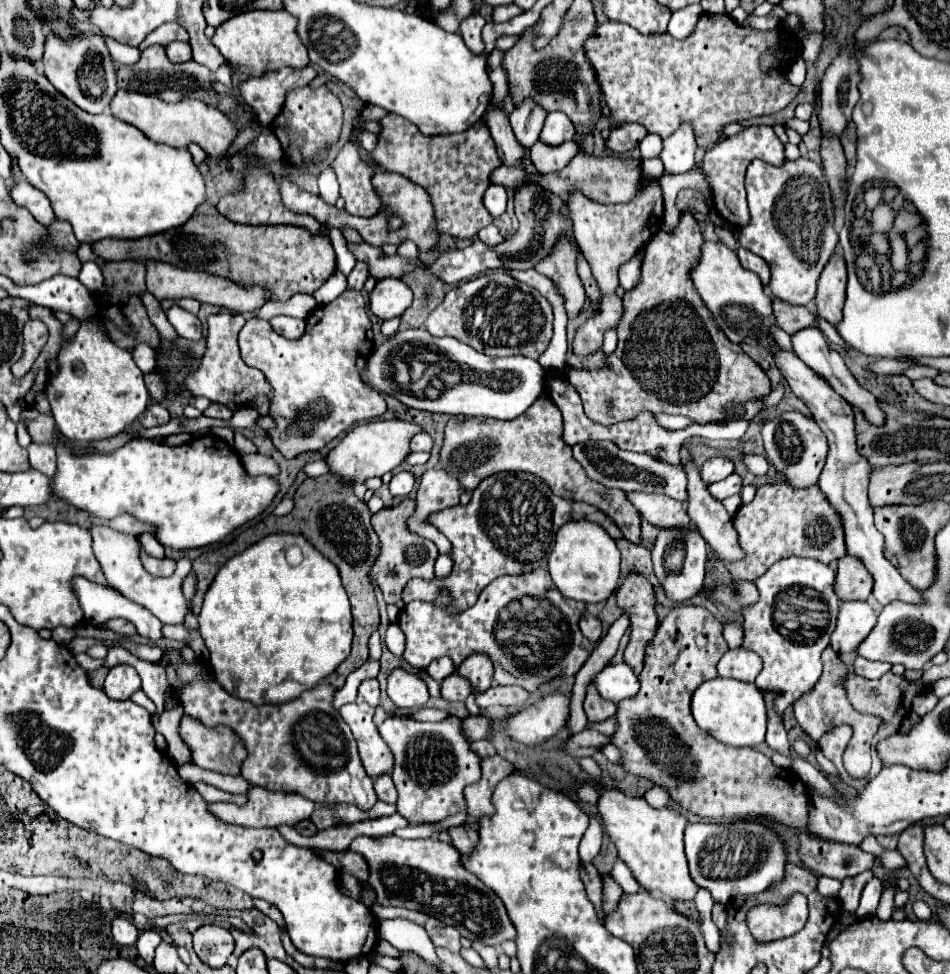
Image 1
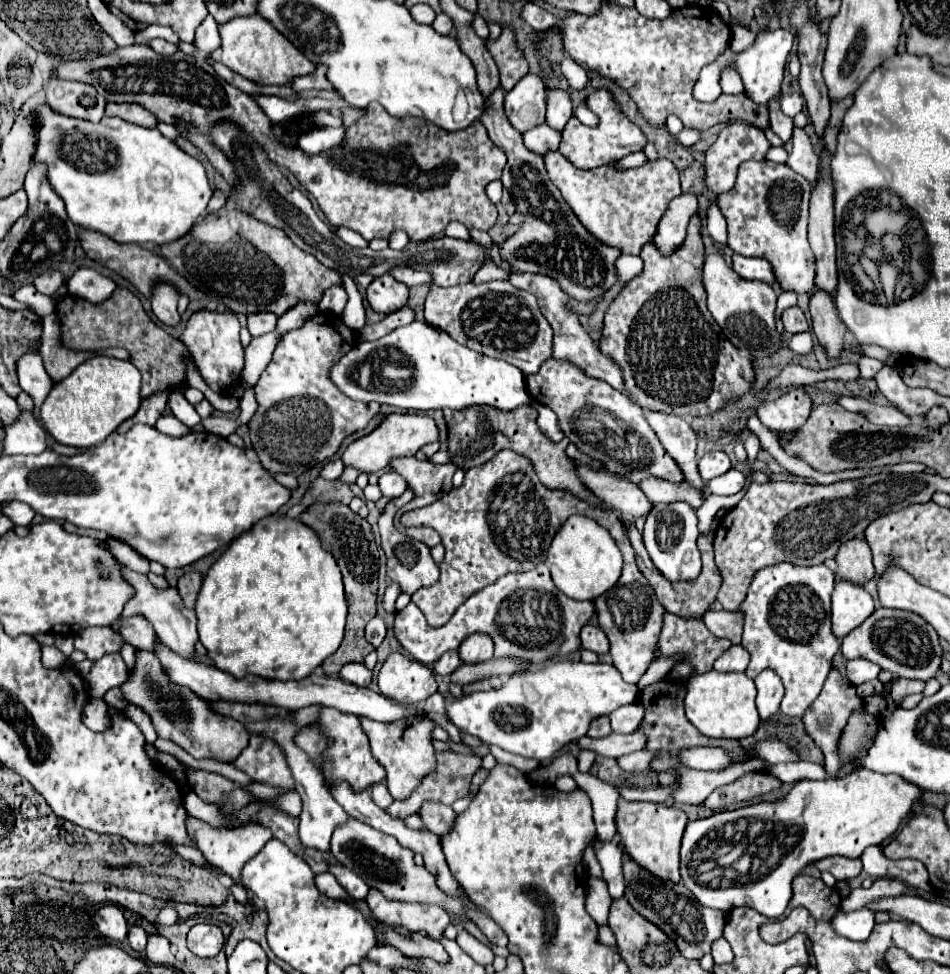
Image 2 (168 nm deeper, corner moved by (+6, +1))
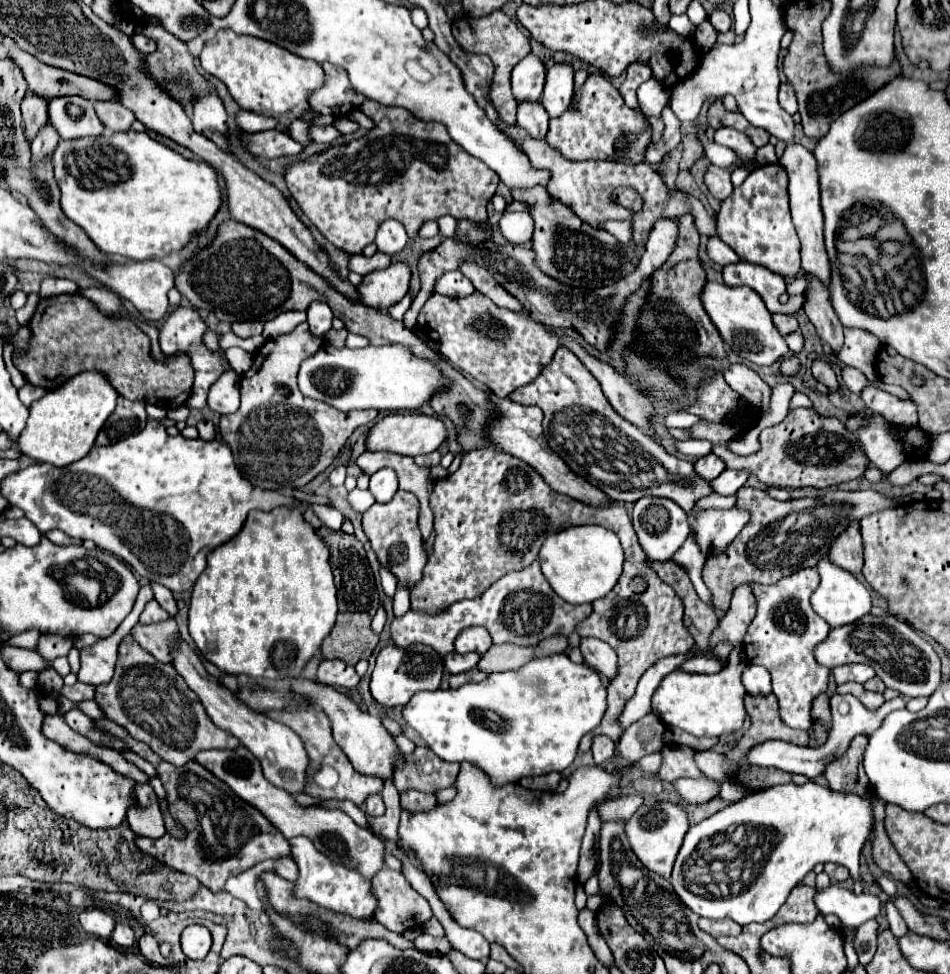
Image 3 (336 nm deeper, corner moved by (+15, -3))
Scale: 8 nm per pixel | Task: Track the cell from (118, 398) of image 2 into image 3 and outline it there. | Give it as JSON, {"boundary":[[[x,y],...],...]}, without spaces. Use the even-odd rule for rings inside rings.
{"boundary":[[[81,372],[73,376],[31,404],[25,432],[21,432],[21,440],[17,440],[19,452],[37,464],[51,464],[57,468],[65,468],[81,460],[89,454],[97,432],[115,410],[117,398],[119,394],[101,372]]]}

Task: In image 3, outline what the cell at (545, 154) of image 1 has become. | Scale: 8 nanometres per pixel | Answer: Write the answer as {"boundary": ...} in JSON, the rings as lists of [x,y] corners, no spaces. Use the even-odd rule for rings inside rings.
{"boundary":[[[525,100],[525,104],[519,104],[517,110],[517,124],[533,138],[545,138],[547,134],[547,122],[549,122],[549,114],[545,112],[545,108],[541,108],[541,102],[529,102]]]}

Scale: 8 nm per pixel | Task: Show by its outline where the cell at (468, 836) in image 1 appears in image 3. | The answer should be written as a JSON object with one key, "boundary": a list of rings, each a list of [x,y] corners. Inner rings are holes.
{"boundary":[[[405,790],[405,792],[399,792],[399,794],[401,794],[401,806],[409,812],[423,812],[423,810],[435,808],[435,804],[437,804],[435,794],[429,794],[429,792]]]}

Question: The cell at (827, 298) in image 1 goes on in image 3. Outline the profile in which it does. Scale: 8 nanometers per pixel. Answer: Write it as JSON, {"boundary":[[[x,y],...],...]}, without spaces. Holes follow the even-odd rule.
{"boundary":[[[823,360],[813,362],[813,376],[817,382],[823,382],[829,388],[829,392],[841,390],[841,384],[837,382],[837,378],[835,378],[835,374],[827,362],[823,362]]]}

